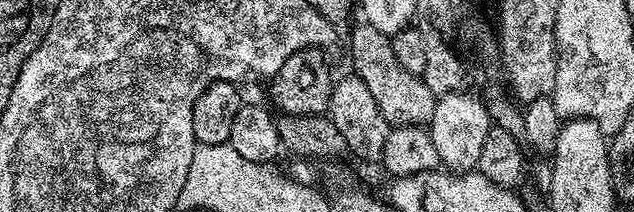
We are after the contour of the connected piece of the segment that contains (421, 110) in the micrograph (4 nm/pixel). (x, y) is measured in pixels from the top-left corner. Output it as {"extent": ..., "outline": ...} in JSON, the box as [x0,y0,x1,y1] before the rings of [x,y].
{"extent":[349,22,438,128],"outline":[[[362,22],[360,26],[354,29],[353,36],[349,39],[349,55],[353,58],[352,74],[359,76],[367,89],[371,89],[375,105],[379,105],[379,113],[383,113],[390,128],[403,125],[425,127],[435,112],[438,96],[427,89],[425,80],[420,75],[407,73],[407,69],[399,65],[390,36],[379,33],[379,29],[367,22]]]}

